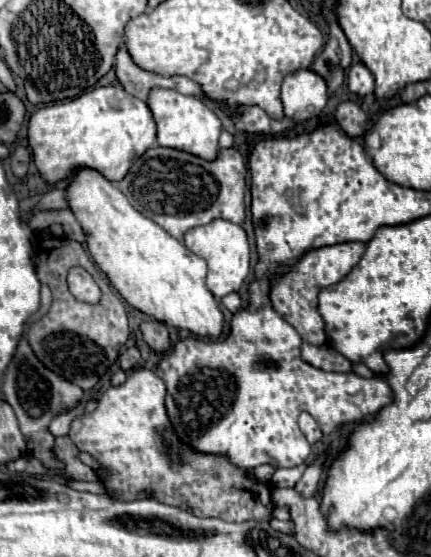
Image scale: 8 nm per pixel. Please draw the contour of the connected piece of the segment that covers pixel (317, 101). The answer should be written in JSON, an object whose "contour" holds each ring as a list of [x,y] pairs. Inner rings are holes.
{"contour":[[[297,70],[295,74],[287,74],[287,78],[283,78],[281,102],[283,102],[285,116],[291,118],[293,122],[301,124],[301,122],[305,122],[309,118],[315,118],[325,108],[325,104],[327,104],[327,86],[325,86],[323,78],[319,78],[315,72]]]}

